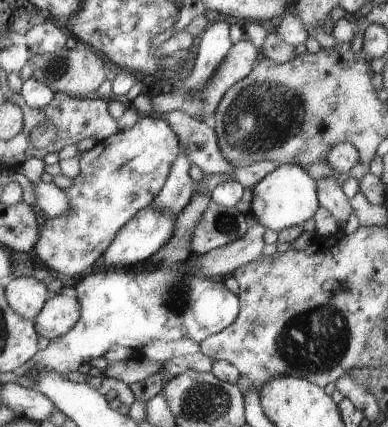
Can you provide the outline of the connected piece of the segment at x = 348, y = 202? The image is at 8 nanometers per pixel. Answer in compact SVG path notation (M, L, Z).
M331 178L318 180L318 194L322 207L327 209L335 221L345 223L354 214L352 199L343 193L343 187Z

